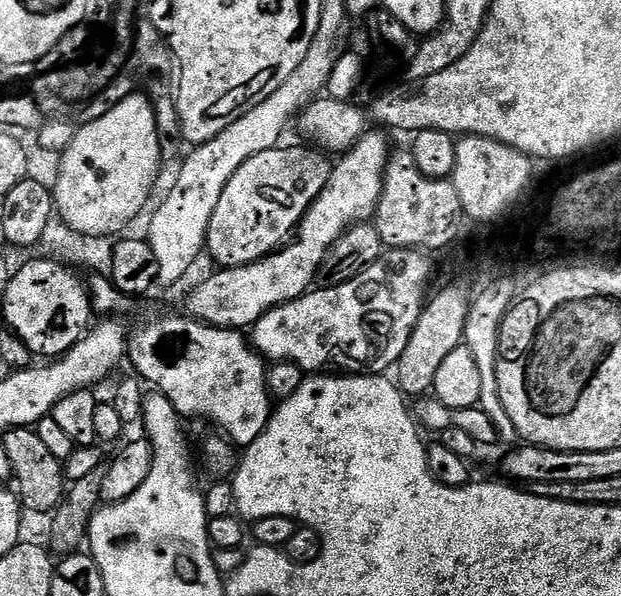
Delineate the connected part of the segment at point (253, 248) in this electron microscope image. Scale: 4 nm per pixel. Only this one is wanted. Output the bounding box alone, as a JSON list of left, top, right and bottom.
[205,146,333,268]

